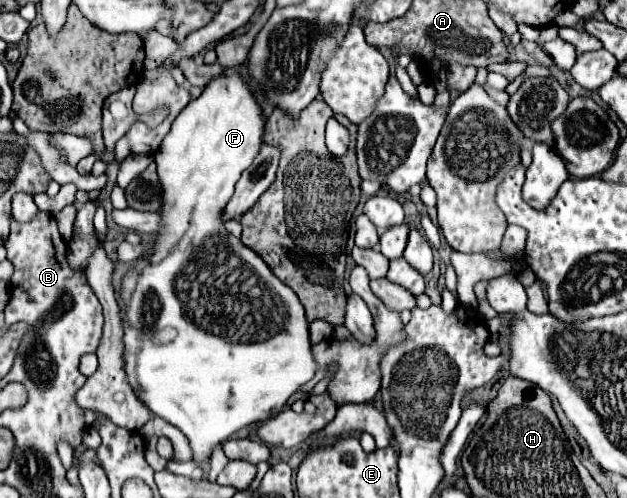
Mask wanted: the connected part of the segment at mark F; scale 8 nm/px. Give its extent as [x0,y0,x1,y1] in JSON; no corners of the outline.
[124,71,318,469]

